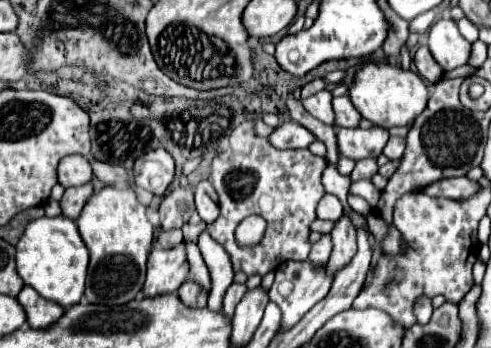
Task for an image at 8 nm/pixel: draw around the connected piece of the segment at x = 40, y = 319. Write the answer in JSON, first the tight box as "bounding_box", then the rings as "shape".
{"bounding_box":[17,286,63,328],"shape":[[[23,286],[23,290],[17,296],[17,300],[25,308],[27,322],[33,328],[49,326],[49,324],[53,324],[53,320],[57,320],[63,314],[61,306],[57,306],[55,302],[49,302],[45,298],[41,298],[37,294],[37,290],[33,290],[31,286]]]}

